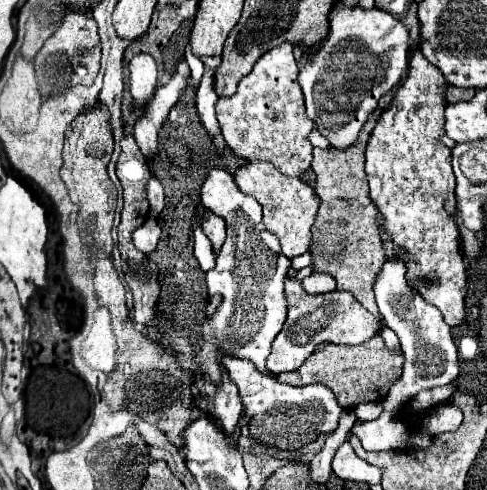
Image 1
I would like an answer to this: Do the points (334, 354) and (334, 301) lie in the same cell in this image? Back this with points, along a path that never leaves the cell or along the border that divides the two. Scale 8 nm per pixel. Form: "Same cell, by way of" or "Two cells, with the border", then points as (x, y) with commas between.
Two cells, with the border (324, 344), (359, 345), (360, 343), (364, 343), (364, 341), (368, 341), (368, 339), (371, 339), (374, 335), (379, 334)

